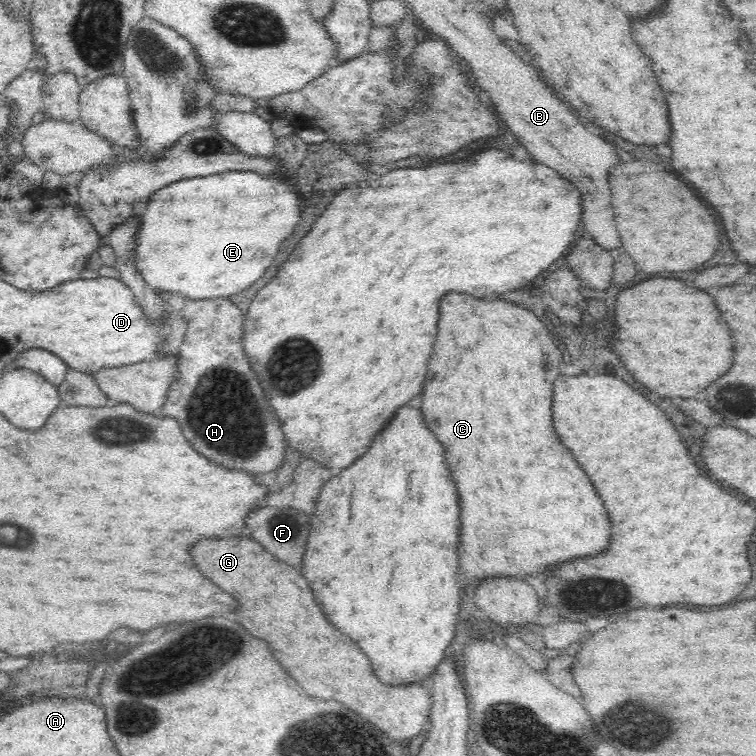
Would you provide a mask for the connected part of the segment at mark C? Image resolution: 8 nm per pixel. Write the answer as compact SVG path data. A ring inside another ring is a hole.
M446 294L440 304L440 322L438 322L438 340L434 344L434 352L430 356L430 368L424 384L422 396L422 414L428 428L436 434L436 438L446 446L446 462L450 474L458 486L460 508L462 508L462 530L460 530L459 578L461 586L466 590L476 590L486 578L520 578L520 576L544 576L544 572L552 566L574 558L590 558L600 554L610 546L610 518L606 514L604 502L600 500L596 488L592 486L588 474L574 460L570 450L562 446L558 434L552 424L552 382L558 378L562 353L556 347L555 341L548 334L546 325L540 322L538 312L530 312L522 306L502 300L480 300L468 294Z

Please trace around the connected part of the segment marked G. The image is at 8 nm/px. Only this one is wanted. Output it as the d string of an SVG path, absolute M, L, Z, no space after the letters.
M250 538L202 540L194 546L194 562L216 586L238 598L242 606L238 610L238 622L250 634L270 642L274 656L310 696L342 702L398 743L406 744L406 740L409 742L421 732L427 732L433 701L426 686L382 684L370 666L370 658L366 658L358 644L336 632L328 622L300 568L284 564Z

